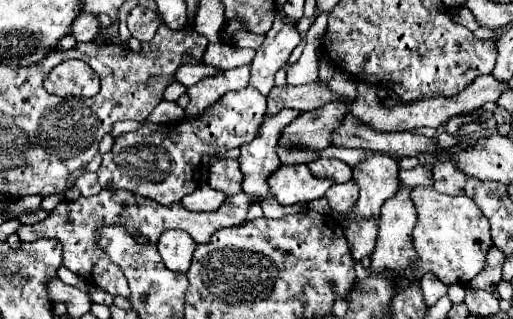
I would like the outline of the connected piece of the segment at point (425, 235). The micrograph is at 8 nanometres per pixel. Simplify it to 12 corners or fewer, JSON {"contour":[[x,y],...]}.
{"contour":[[430,185],[418,205],[420,273],[466,283],[492,247],[490,223],[470,197]]}

